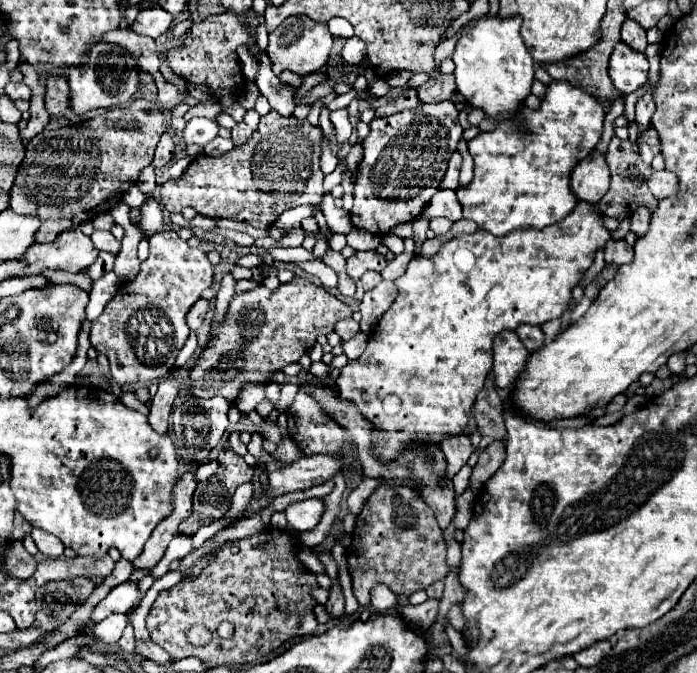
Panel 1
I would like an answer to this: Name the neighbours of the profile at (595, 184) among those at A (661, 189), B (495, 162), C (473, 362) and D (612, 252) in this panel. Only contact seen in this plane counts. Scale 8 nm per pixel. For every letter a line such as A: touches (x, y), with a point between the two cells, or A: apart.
A: apart
B: touches (572, 172)
C: touches (587, 202)
D: apart

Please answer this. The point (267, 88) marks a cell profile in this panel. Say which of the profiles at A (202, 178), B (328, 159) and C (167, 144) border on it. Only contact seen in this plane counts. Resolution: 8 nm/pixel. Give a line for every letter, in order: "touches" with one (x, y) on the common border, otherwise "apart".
A: touches (281, 114)
B: apart
C: apart

